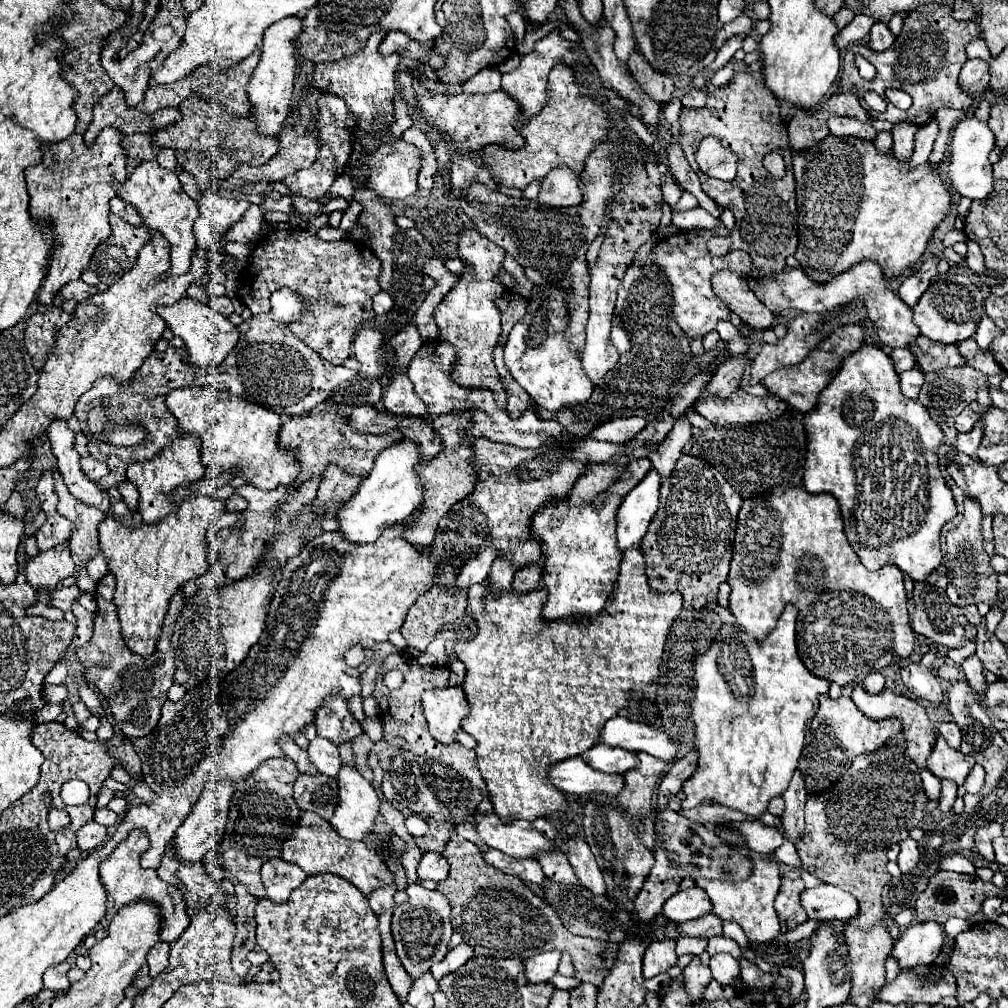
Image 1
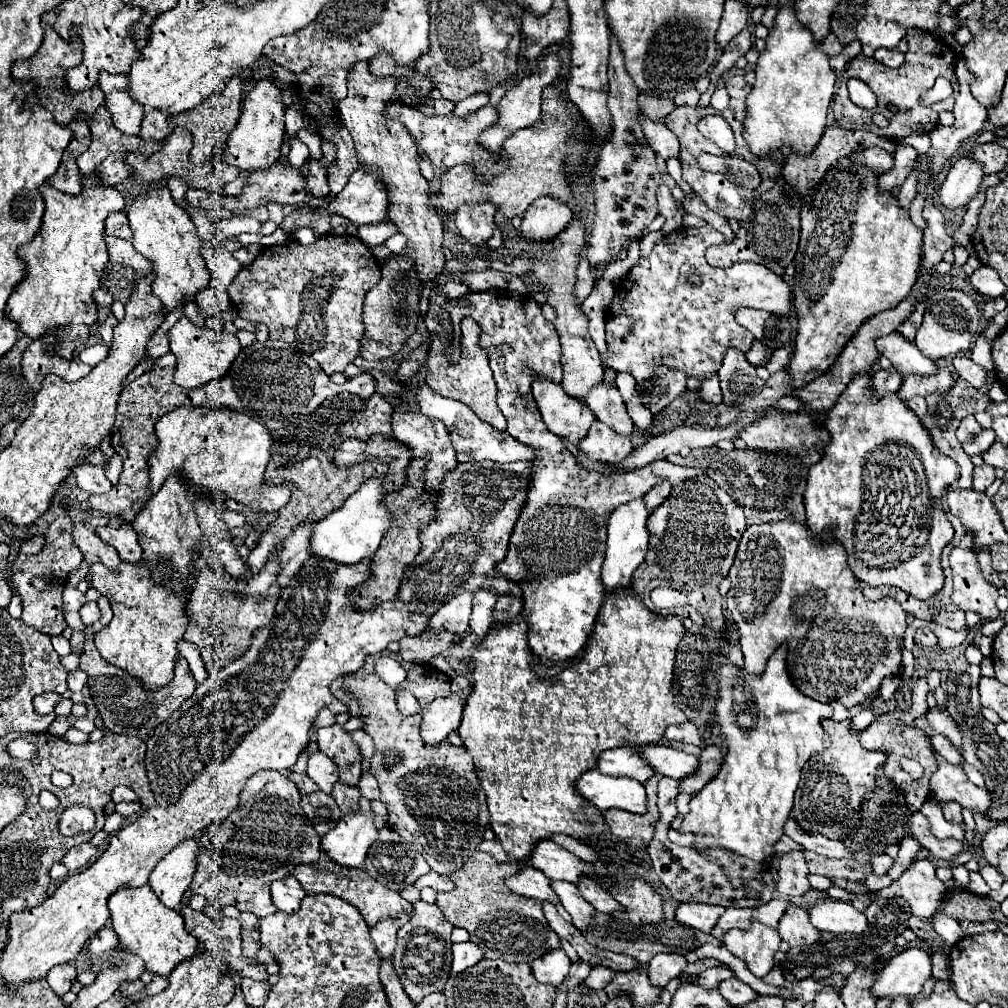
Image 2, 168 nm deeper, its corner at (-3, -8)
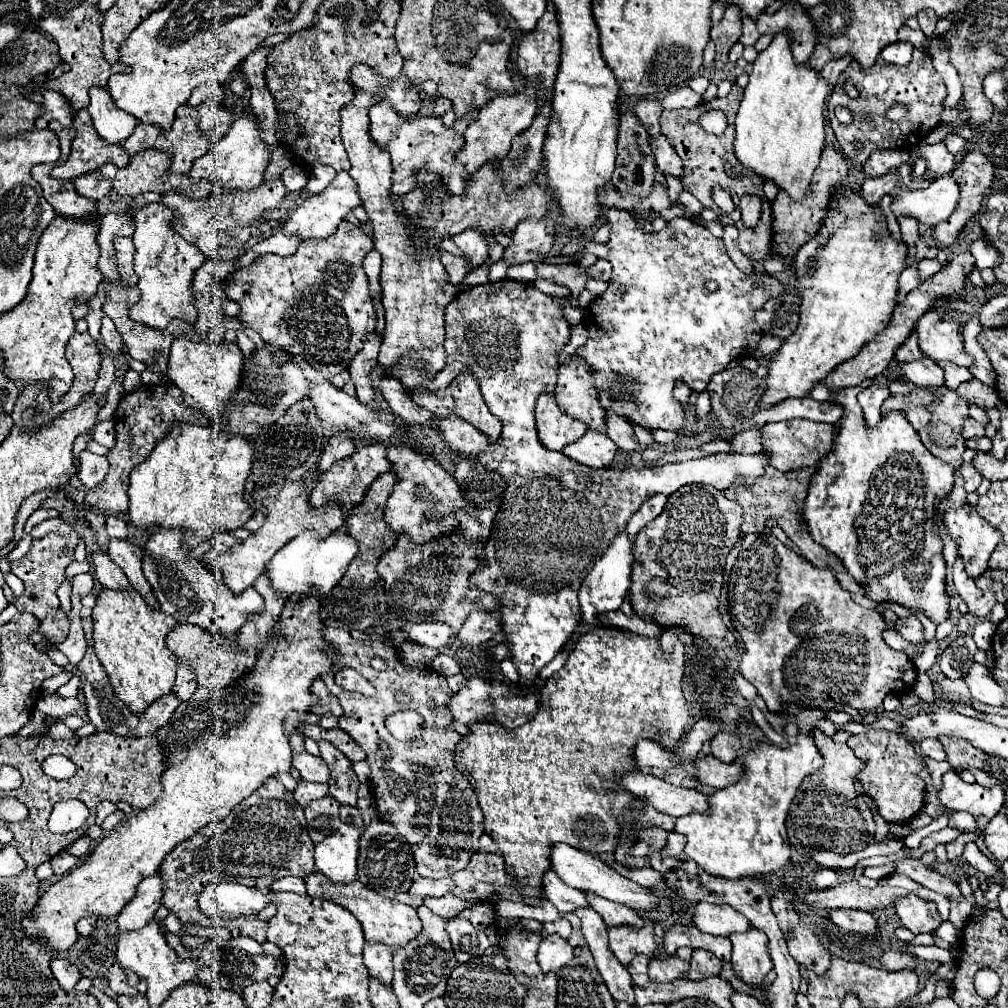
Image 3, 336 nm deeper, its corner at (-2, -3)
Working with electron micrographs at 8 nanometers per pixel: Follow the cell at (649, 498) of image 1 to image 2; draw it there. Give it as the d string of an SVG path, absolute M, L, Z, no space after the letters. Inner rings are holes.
M634 499L630 503L626 503L624 507L618 507L610 519L608 519L608 547L606 547L606 559L604 559L604 567L602 567L602 581L606 591L614 591L618 587L626 587L632 579L632 573L636 571L636 567L644 561L646 549L648 549L648 509L644 507L644 499Z

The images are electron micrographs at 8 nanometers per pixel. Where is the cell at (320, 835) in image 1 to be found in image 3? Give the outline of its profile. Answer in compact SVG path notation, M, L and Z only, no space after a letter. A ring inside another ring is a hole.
M313 872L305 878L305 884L307 884L307 894L311 898L331 900L331 902L347 908L361 922L361 928L363 928L363 934L365 934L367 942L381 942L381 944L387 944L391 950L399 950L409 940L413 940L421 934L421 922L417 918L415 908L411 908L407 904L401 904L397 900L387 900L381 894L377 894L375 890L367 890L357 880L351 882L351 884L333 884L323 874Z

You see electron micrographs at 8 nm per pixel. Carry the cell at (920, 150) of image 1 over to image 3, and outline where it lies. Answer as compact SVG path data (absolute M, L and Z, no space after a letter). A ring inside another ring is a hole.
M899 218L903 242L907 246L907 266L913 266L917 260L917 238L919 238L919 224L913 218Z

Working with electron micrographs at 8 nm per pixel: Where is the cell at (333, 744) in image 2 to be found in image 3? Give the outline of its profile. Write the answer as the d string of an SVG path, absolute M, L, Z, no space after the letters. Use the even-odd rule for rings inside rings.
M319 740L319 748L321 748L321 758L325 760L325 764L331 770L329 796L337 798L339 804L355 806L359 780L357 780L357 774L353 772L351 760L347 756L343 756L331 742Z

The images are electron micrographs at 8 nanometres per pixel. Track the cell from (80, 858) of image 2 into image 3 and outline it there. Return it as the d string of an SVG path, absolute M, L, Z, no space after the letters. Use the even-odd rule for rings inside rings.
M63 852L63 854L57 854L55 858L51 858L51 866L53 866L53 874L57 874L57 876L63 876L63 874L67 874L69 870L73 870L73 866L77 866L77 858L75 856L71 856L71 854L67 854L67 852Z

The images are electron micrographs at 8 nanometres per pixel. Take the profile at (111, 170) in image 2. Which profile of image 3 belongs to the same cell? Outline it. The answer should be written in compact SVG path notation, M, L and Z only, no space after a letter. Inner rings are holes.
M99 172L83 174L83 176L75 178L73 184L75 184L75 190L81 196L85 196L85 198L89 198L93 202L99 202L101 198L105 198L109 194L109 182L105 178L101 178Z

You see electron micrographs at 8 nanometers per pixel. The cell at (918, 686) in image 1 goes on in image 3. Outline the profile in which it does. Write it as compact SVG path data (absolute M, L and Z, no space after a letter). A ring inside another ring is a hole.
M939 738L939 742L943 744L945 752L947 752L947 762L951 764L951 768L955 770L967 770L967 768L977 768L983 772L991 772L987 770L987 754L983 754L981 750L973 748L969 742L959 740L959 738Z

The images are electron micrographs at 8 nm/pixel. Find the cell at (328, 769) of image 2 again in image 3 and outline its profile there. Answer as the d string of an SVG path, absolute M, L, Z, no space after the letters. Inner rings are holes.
M307 752L293 756L291 766L301 774L303 780L307 782L327 782L329 780L329 770L327 764L323 762L323 758L319 756L311 756Z

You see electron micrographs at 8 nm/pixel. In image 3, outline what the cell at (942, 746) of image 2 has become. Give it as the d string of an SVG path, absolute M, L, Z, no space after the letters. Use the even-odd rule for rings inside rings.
M927 738L927 740L923 740L923 742L919 744L919 748L921 748L921 752L923 752L925 756L929 756L929 758L933 758L933 760L945 760L945 750L943 750L943 746L941 746L941 742L939 742L937 738Z

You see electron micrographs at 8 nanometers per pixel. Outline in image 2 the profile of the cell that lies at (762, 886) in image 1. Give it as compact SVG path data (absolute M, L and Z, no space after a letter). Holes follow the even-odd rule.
M752 919L752 927L744 929L730 929L724 935L724 945L730 953L746 961L748 969L756 977L764 977L774 967L774 953L780 945L780 935L774 927L768 927L756 919Z

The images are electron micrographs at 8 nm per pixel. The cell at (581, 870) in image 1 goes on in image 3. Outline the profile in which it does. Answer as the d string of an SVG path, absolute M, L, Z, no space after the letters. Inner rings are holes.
M585 892L587 896L587 902L589 906L603 918L603 922L611 928L611 926L631 926L631 928L641 928L645 926L645 922L639 918L639 914L635 914L635 910L627 908L627 906L621 906L621 904L615 904L615 902L609 902L609 900L603 900L591 892Z

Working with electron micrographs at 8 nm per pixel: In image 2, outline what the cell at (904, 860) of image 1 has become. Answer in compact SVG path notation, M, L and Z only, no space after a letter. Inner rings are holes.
M916 859L890 887L880 891L880 897L904 897L912 909L912 915L928 919L938 909L946 887L938 881L930 859Z

